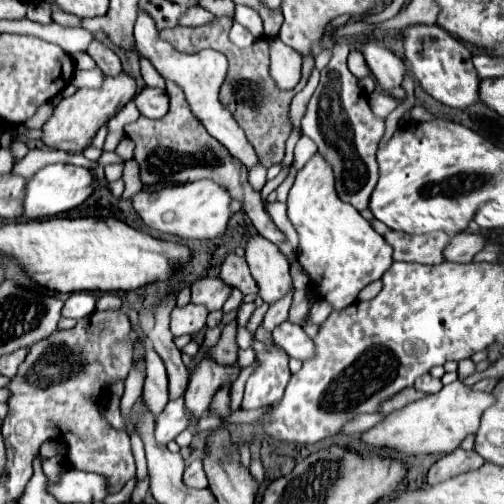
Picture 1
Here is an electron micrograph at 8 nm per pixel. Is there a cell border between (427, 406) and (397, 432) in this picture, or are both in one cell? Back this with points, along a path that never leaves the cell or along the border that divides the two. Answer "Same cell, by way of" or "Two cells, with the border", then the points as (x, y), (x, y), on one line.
Same cell, by way of (411, 419)

